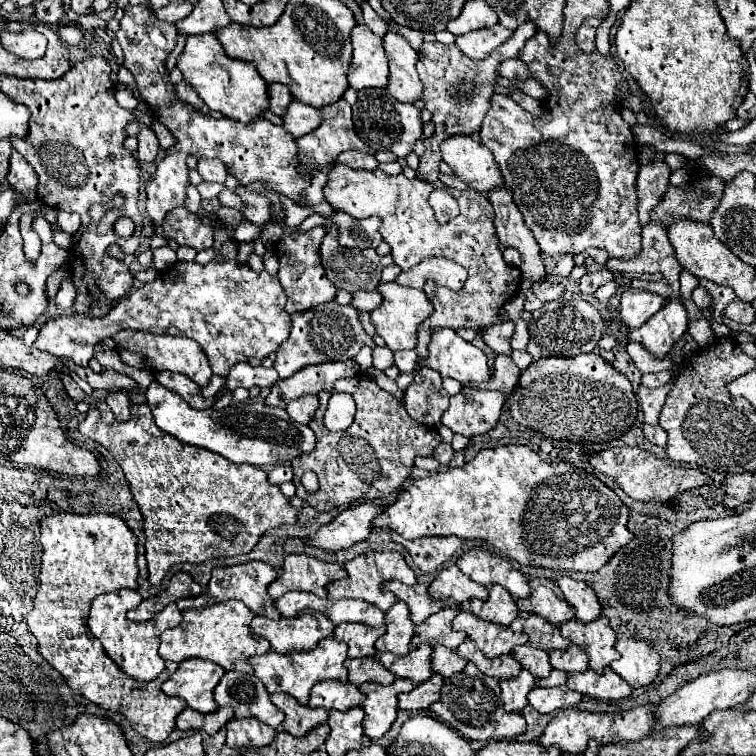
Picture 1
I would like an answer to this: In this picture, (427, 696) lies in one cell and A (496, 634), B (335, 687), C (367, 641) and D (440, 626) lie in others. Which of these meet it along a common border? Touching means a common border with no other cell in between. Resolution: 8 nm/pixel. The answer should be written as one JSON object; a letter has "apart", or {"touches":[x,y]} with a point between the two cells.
{"A":"apart","B":"apart","C":"apart","D":"apart"}

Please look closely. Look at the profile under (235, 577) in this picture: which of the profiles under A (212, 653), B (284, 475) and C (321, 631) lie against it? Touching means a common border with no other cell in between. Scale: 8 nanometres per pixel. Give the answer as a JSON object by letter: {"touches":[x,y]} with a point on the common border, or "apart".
{"A":{"touches":[223,601]},"B":"apart","C":{"touches":[268,617]}}

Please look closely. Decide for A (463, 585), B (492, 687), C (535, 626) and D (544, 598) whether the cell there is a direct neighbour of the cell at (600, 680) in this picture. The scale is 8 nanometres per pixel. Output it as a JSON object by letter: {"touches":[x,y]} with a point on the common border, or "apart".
{"A":"apart","B":"apart","C":"apart","D":"apart"}

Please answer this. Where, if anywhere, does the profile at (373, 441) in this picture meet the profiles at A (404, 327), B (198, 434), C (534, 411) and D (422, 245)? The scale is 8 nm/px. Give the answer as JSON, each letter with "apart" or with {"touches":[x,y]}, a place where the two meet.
{"A":"apart","B":{"touches":[314,446]},"C":"apart","D":"apart"}

